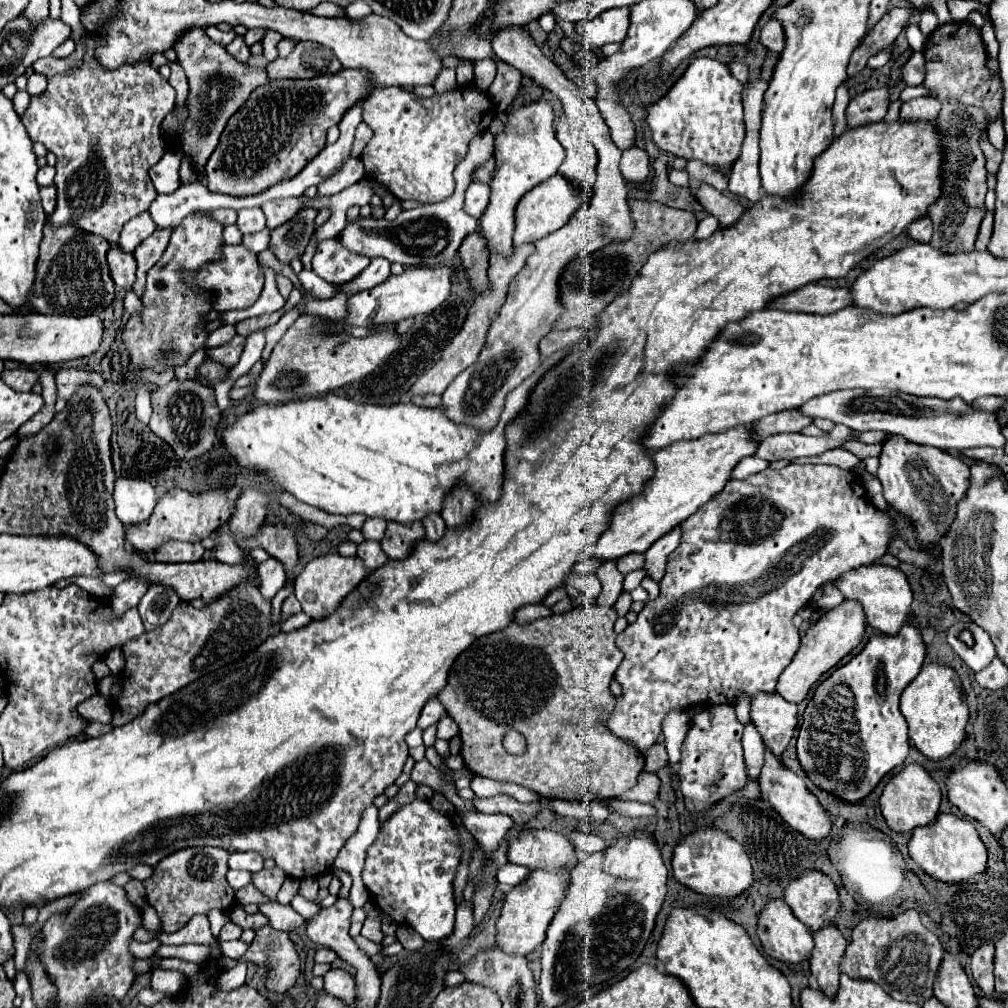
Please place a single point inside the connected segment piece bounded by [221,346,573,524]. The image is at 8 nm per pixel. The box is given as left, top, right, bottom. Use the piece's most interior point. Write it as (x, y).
(399, 462)

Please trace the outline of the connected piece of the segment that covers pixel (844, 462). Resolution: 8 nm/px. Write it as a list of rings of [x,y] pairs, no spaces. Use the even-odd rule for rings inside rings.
[[[836,448],[828,450],[820,455],[811,457],[801,457],[792,460],[792,463],[797,464],[830,464],[838,466],[844,470],[851,470],[860,460],[851,452],[844,448]]]

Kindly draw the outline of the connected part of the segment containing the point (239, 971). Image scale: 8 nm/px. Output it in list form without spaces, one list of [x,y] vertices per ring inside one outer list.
[[[237,964],[231,970],[221,970],[217,976],[217,986],[225,992],[231,992],[231,990],[243,986],[243,970],[245,968],[247,968],[245,964]]]

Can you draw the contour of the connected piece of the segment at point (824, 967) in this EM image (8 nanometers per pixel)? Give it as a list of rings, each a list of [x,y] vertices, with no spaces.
[[[829,926],[817,934],[815,938],[815,948],[811,954],[811,974],[817,978],[819,990],[827,998],[835,998],[839,990],[839,964],[841,958],[845,956],[845,938],[839,934],[835,926]]]

